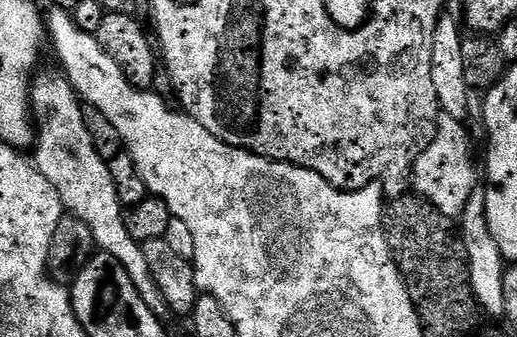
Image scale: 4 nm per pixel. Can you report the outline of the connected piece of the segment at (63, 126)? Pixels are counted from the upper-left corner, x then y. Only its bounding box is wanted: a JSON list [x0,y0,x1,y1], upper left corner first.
[30,71,170,318]

